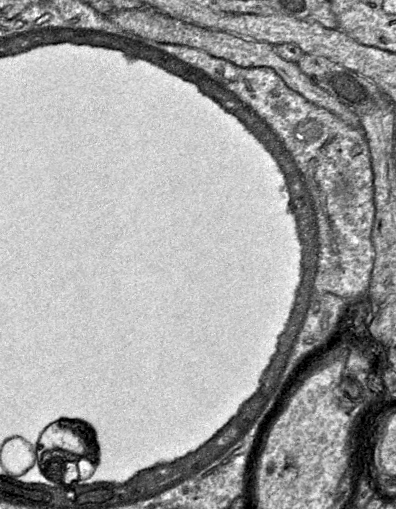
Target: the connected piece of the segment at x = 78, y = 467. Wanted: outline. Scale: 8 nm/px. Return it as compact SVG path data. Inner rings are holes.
M60 418L50 423L41 433L38 440L37 451L39 454L45 455L45 459L51 461L51 450L62 449L64 451L81 455L78 462L65 462L65 474L61 484L78 485L84 479L89 478L95 472L100 463L100 447L97 443L96 430L92 425L84 420Z

